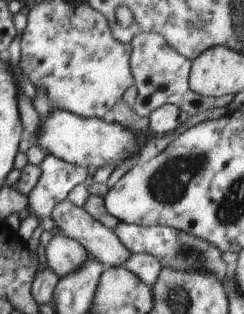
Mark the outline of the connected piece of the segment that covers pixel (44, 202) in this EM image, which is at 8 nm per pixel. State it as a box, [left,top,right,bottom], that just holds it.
[19,153,89,231]

